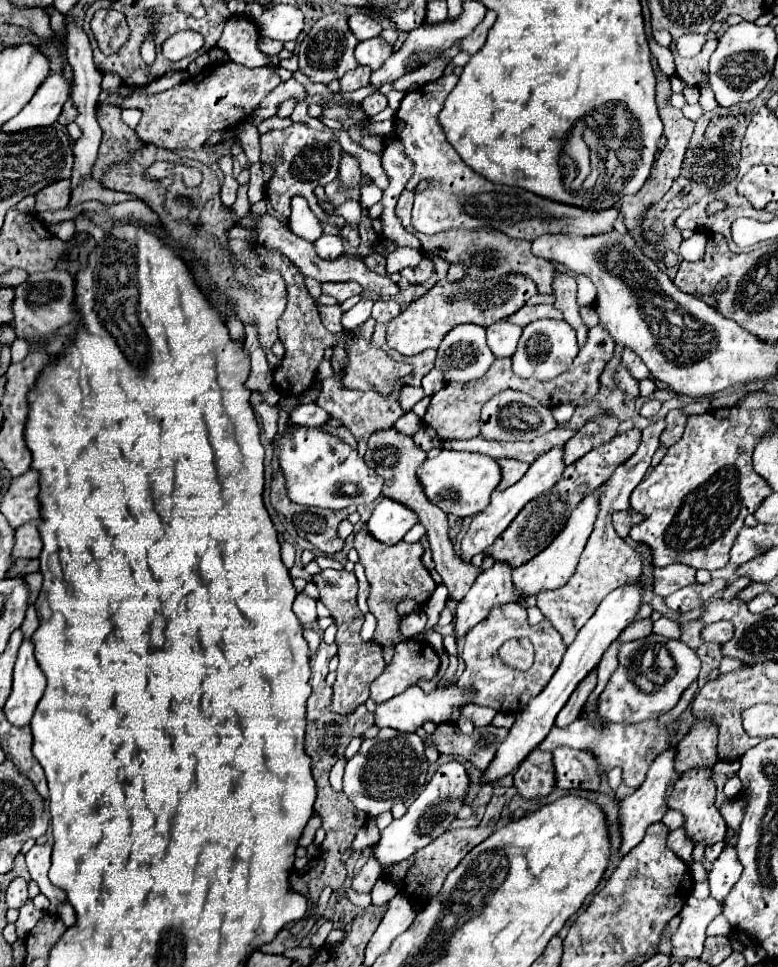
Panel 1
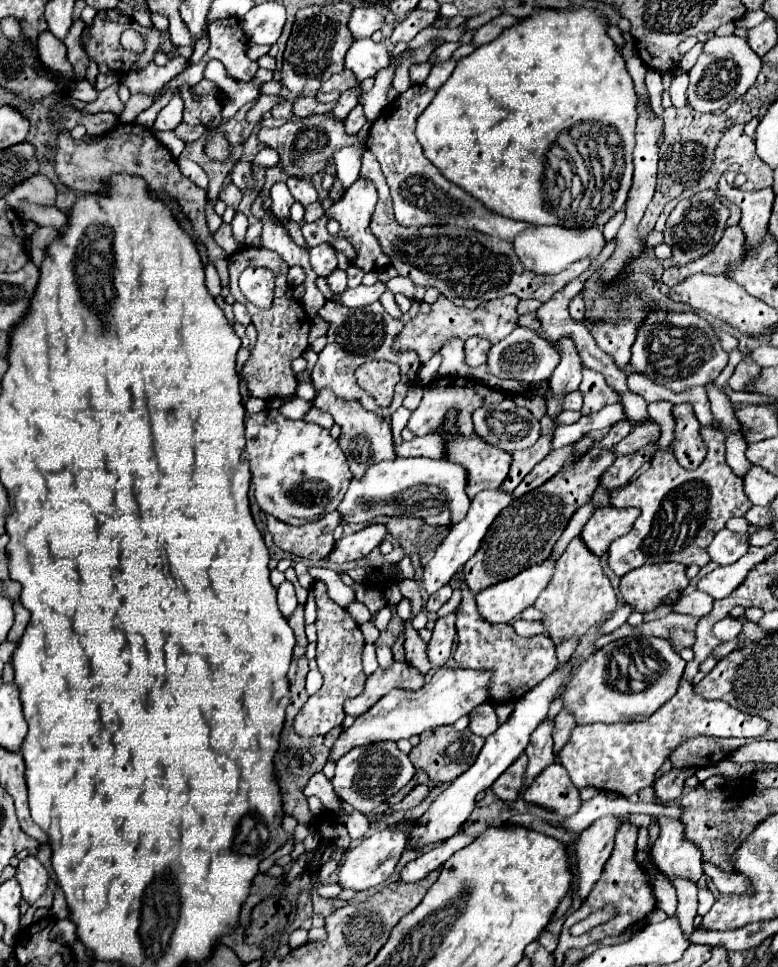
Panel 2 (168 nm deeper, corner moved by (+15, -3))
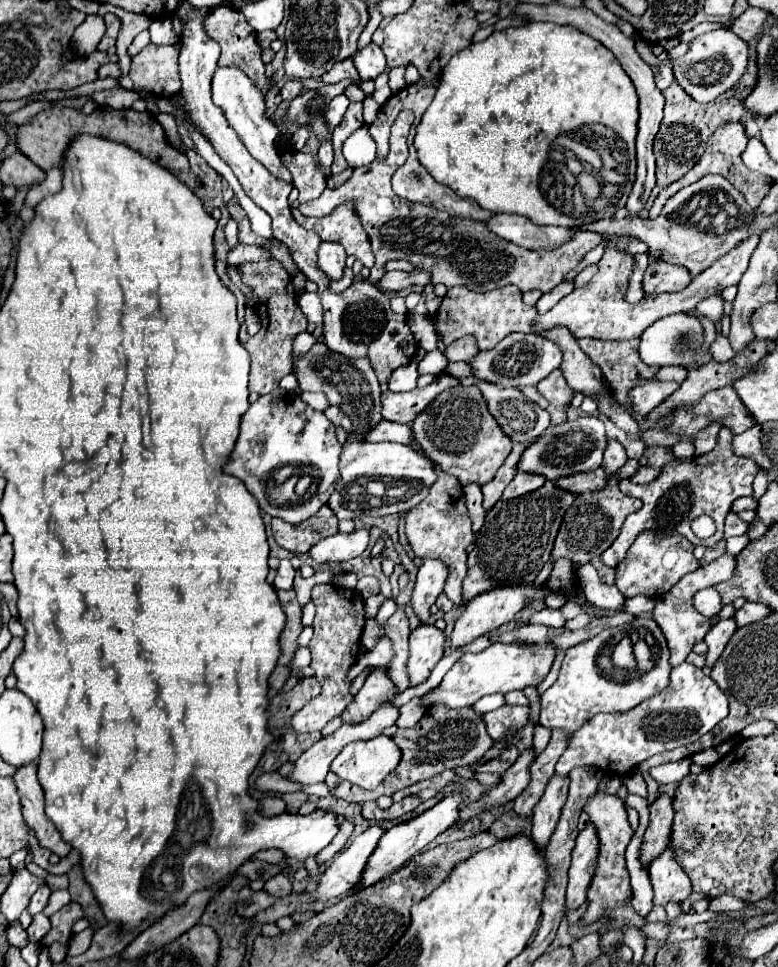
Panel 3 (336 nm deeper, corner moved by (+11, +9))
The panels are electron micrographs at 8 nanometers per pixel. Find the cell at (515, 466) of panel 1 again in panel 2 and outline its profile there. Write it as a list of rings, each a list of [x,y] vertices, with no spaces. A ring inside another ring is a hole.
[[[448,412],[448,428],[444,428],[444,432],[436,432],[436,434],[456,436],[456,440],[452,440],[452,444],[448,444],[446,460],[464,466],[464,470],[468,472],[468,498],[474,498],[482,490],[500,488],[500,484],[508,476],[508,468],[510,468],[510,454],[508,452],[504,452],[496,446],[490,446],[488,442],[480,440],[480,436],[476,436],[474,432],[472,432],[472,436],[460,436],[460,432],[456,432],[456,412]]]

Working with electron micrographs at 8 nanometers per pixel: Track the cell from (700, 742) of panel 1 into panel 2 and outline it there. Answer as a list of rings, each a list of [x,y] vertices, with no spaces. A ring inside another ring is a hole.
[[[674,768],[668,774],[664,774],[660,780],[654,782],[654,792],[660,802],[672,802],[682,794],[684,778],[692,776],[696,768]]]

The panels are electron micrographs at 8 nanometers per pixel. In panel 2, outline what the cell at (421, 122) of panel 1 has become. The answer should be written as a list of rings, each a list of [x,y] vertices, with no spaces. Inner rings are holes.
[[[416,84],[414,88],[408,88],[402,92],[396,100],[392,100],[378,120],[372,124],[370,138],[368,138],[368,150],[376,154],[382,172],[386,176],[386,182],[390,186],[390,196],[394,202],[396,222],[400,226],[434,226],[434,224],[450,224],[450,226],[462,226],[470,230],[484,232],[488,236],[498,236],[506,242],[512,242],[518,232],[528,228],[526,222],[516,222],[504,216],[496,216],[494,212],[488,212],[478,200],[468,196],[462,188],[448,182],[422,154],[422,146],[414,136],[416,120],[418,116],[428,108],[428,104],[434,100],[434,90],[426,88],[424,84]]]

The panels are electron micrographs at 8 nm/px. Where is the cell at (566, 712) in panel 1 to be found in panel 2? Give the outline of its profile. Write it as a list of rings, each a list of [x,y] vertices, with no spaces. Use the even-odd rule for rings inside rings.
[[[544,720],[530,736],[530,744],[524,750],[528,756],[528,768],[524,772],[524,786],[532,784],[532,780],[554,762],[552,754],[552,720]]]

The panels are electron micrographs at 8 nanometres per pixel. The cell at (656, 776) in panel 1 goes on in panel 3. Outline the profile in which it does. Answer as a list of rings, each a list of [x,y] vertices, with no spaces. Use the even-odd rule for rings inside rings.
[[[588,824],[576,838],[572,850],[572,866],[568,872],[568,890],[566,890],[566,908],[574,910],[586,902],[586,892],[598,862],[600,838],[594,824]]]

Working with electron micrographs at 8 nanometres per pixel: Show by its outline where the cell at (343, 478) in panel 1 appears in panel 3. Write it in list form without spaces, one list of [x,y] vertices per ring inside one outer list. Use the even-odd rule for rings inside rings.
[[[276,390],[266,396],[260,396],[254,404],[250,404],[248,412],[240,420],[240,436],[232,452],[232,460],[224,466],[228,474],[244,480],[246,488],[258,498],[258,504],[270,516],[282,518],[290,524],[300,524],[306,518],[314,516],[322,504],[332,496],[332,488],[340,480],[340,452],[342,444],[336,438],[334,424],[322,414],[304,404],[294,392]]]

